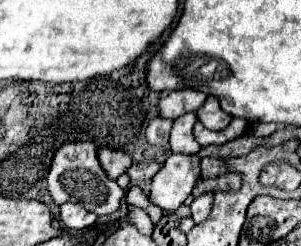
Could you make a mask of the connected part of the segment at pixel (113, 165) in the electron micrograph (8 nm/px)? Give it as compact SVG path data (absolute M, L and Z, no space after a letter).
M99 148L97 150L97 158L99 158L101 168L105 170L107 178L111 178L111 180L119 178L131 166L131 162L133 162L125 152L111 150L111 148Z

